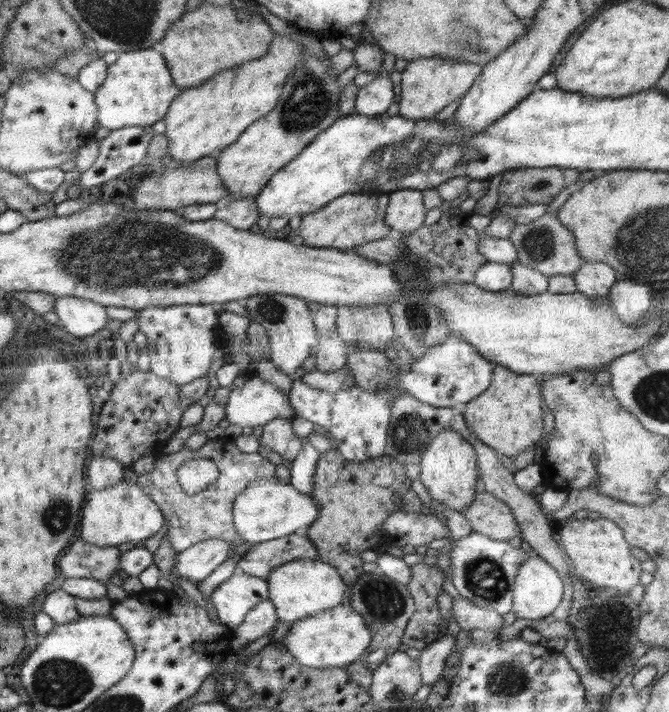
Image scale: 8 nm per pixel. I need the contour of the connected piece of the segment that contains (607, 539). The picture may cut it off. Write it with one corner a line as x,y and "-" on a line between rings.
600,516
598,519
576,519
563,521
556,525
557,539
567,556
567,561
573,566
574,573
591,587
618,588
620,594
627,597
636,584
639,584
640,561
630,553
629,542
624,538
623,530
614,521

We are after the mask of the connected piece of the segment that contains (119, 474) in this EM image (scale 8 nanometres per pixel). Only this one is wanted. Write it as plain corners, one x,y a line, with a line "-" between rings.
95,455
88,466
86,476
93,489
102,490
124,480
124,465
115,458

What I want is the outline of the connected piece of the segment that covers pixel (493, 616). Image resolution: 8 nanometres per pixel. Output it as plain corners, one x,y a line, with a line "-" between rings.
460,596
454,598
453,604
452,618
460,625
461,630
468,632
472,629
482,629
494,632
504,628
503,616
492,610
484,610

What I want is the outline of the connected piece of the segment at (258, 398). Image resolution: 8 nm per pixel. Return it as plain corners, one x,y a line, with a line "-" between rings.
248,375
241,388
230,390
225,418
236,426
265,425
275,418
290,418
294,414
288,394
257,376

